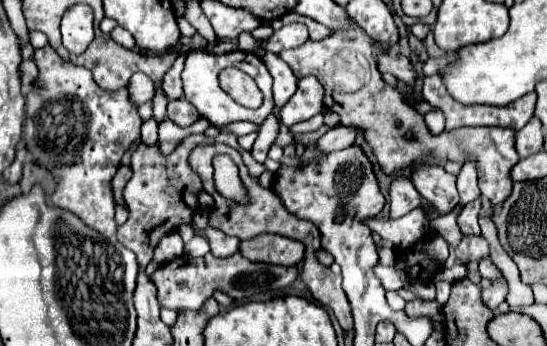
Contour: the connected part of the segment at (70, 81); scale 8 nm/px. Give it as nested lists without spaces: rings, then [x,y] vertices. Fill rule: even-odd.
[[[51,46],[33,50],[33,62],[39,68],[39,76],[33,82],[31,90],[27,92],[27,114],[25,114],[25,128],[23,128],[25,150],[37,166],[49,170],[57,178],[57,188],[53,196],[49,198],[49,202],[57,208],[73,212],[89,228],[95,228],[105,238],[111,238],[117,232],[117,226],[113,220],[115,200],[111,192],[111,180],[117,168],[121,166],[123,154],[139,138],[139,128],[143,122],[137,110],[129,104],[127,88],[121,88],[115,92],[101,90],[97,84],[93,84],[91,72],[87,68],[75,66],[59,58]]]

